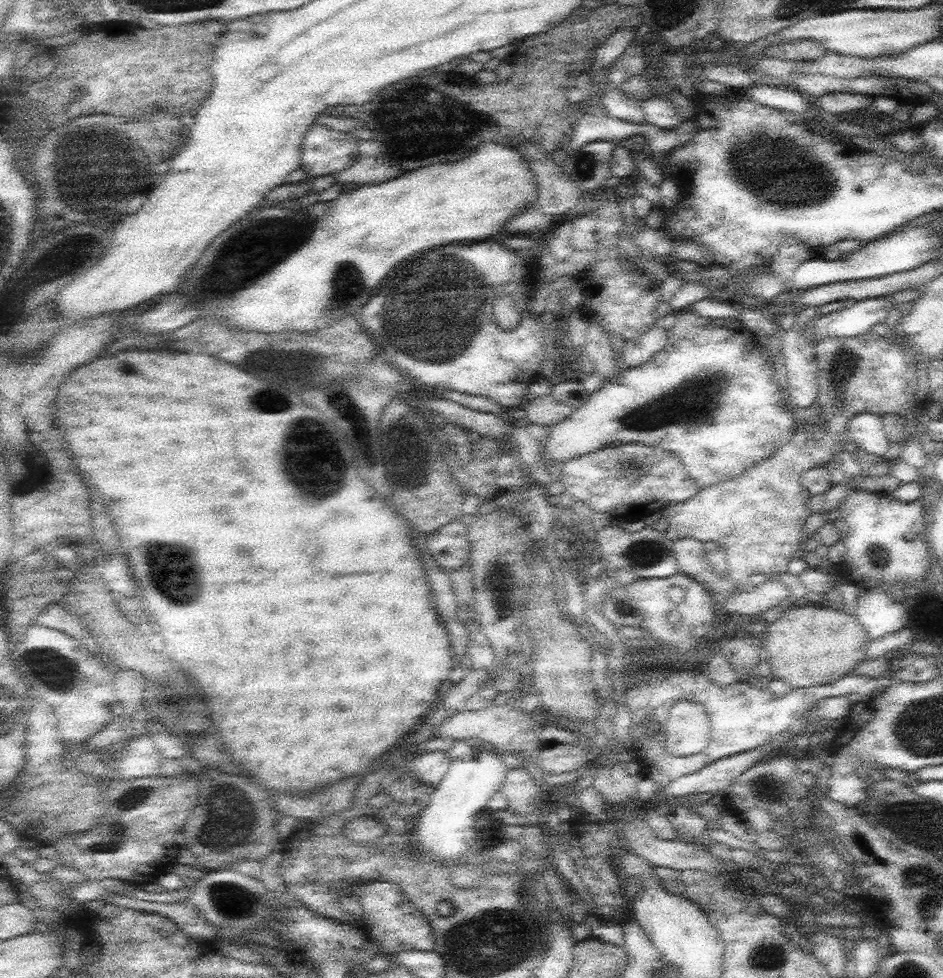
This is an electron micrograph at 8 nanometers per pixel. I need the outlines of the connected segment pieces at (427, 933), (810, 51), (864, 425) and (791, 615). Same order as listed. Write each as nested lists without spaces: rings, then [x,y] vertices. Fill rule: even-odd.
[[[378,878],[372,879],[358,888],[358,898],[364,906],[363,922],[366,922],[368,930],[373,930],[368,934],[381,944],[382,952],[392,955],[402,951],[429,951],[435,948],[431,924],[397,884]]]
[[[814,39],[793,40],[792,42],[778,41],[767,48],[768,56],[784,61],[809,61],[822,58],[827,48]]]
[[[871,412],[854,416],[848,423],[846,432],[858,448],[883,458],[888,452],[889,444],[892,444],[883,429],[883,417]]]
[[[794,606],[789,611],[779,612],[768,618],[768,638],[763,638],[764,648],[769,652],[772,669],[768,672],[784,680],[786,684],[794,688],[808,688],[812,686],[831,684],[844,679],[853,673],[860,662],[867,659],[867,650],[871,640],[862,623],[856,615],[847,613],[845,609],[835,610],[832,607]]]

